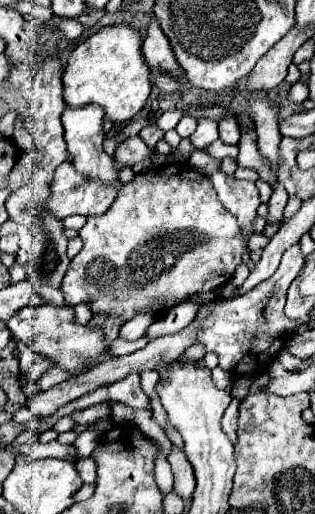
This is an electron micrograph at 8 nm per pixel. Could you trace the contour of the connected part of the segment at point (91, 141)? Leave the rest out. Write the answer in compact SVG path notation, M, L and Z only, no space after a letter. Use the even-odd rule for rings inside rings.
M65 106L61 122L65 128L67 152L73 156L75 170L89 176L89 178L97 178L101 182L115 182L119 176L113 168L113 158L103 150L105 132L103 132L103 110L101 110L101 106L79 106L79 108Z

